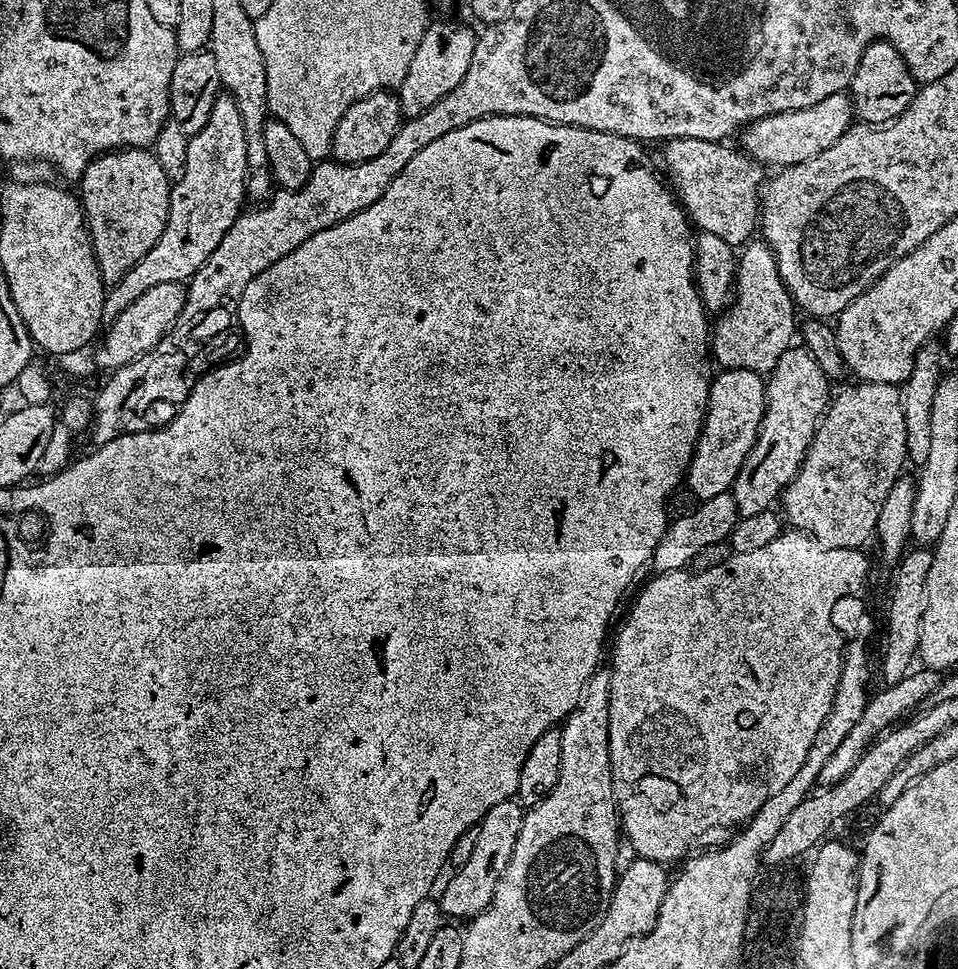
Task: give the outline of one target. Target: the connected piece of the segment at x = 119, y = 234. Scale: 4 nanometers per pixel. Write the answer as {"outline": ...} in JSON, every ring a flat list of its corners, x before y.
{"outline":[[121,148,92,159,78,187,100,277,106,282,120,280,162,236,168,213,169,173,158,166,148,148]]}

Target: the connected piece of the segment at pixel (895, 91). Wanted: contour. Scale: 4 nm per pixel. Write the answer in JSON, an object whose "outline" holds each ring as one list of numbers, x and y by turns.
{"outline":[[873,40,860,55,850,85,850,99,855,115,865,124,873,126,891,122,908,109,916,97,918,85,908,73,906,62,894,50,892,44,884,40]]}

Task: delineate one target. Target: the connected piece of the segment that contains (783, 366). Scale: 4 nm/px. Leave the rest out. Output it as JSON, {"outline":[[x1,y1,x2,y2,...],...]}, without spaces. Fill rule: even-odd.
{"outline":[[803,346,787,348,774,366,774,370,766,376,766,395,764,398,764,416,766,432,770,430,770,438,778,440,782,434,782,442,786,438,786,448,790,456,805,456,812,440,816,436,817,427,828,411,830,381,822,374,822,366,814,362,814,358]]}

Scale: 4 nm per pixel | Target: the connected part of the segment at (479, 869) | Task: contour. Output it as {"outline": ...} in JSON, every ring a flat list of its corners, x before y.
{"outline":[[515,799,498,802,498,806,494,806,485,814,478,825,478,842,474,845,474,854,470,854,470,862,466,862,466,866,455,869,451,873,453,876,449,878,448,885,444,888,444,893,439,893,440,909,444,911,445,917,468,916,467,918,475,918,492,906,502,866,508,864,514,854,514,846,518,842,518,834,522,830,524,814,525,809]]}

